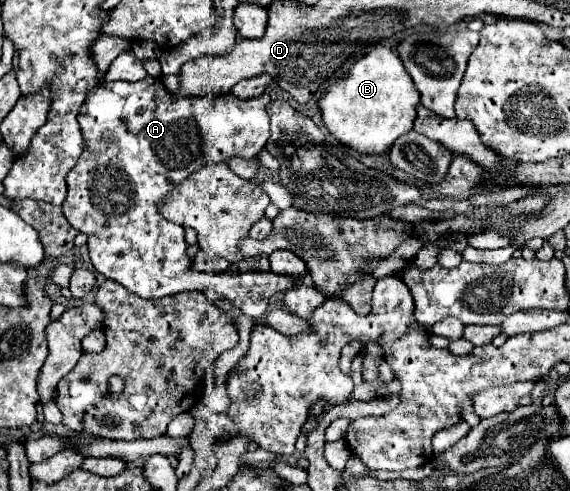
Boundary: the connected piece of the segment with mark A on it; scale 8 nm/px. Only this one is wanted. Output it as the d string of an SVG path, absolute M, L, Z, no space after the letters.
M146 76L144 80L140 82L102 82L98 88L92 88L80 108L80 114L78 114L78 120L80 120L80 128L82 128L82 136L84 136L84 144L86 144L86 150L84 154L80 156L78 164L72 168L72 172L68 174L66 182L68 182L68 196L62 204L62 210L64 210L64 216L68 218L70 226L74 226L78 232L86 234L88 236L88 248L90 248L90 260L94 264L94 268L110 278L110 280L116 280L118 284L122 284L126 290L138 294L140 298L164 298L164 296L174 296L174 294L180 294L180 292L186 292L186 290L214 290L218 296L224 296L228 298L234 306L238 306L242 310L242 314L254 318L254 320L260 320L268 308L268 300L270 296L274 296L276 292L286 292L290 290L300 278L292 278L292 276L282 276L282 274L274 274L274 272L244 272L244 274L210 274L210 272L194 272L192 270L192 260L188 256L188 244L186 244L186 238L184 238L184 228L178 226L178 224L172 224L170 220L166 220L160 212L158 212L158 204L162 204L166 200L166 196L180 184L186 180L186 176L194 174L196 170L200 170L202 166L206 166L208 162L226 162L234 156L238 158L244 158L244 160L254 160L260 150L266 146L268 138L270 138L270 118L266 114L266 106L270 102L270 96L268 94L262 94L258 98L250 98L250 100L238 100L234 94L222 94L222 96L178 96L176 100L170 96L170 92L166 90L166 86L162 84L160 78L152 78L152 76Z

